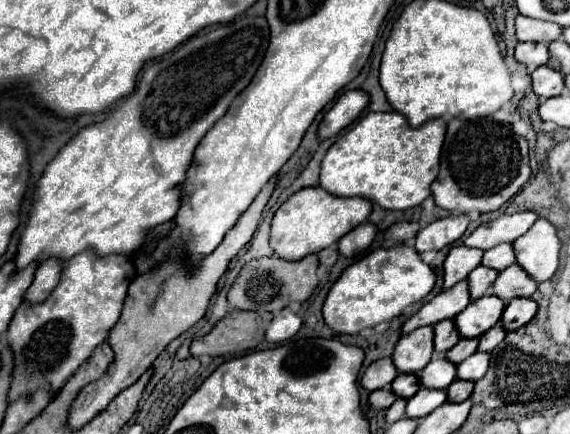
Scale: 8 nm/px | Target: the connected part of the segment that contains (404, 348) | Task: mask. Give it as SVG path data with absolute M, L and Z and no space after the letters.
M422 326L404 334L392 354L392 360L400 374L420 374L434 354L434 328Z

